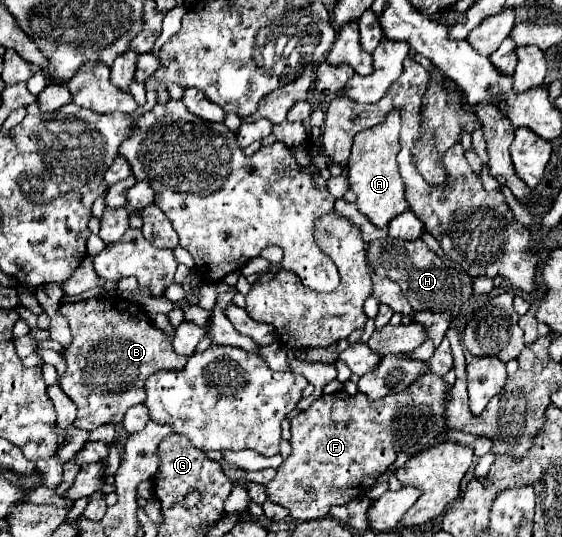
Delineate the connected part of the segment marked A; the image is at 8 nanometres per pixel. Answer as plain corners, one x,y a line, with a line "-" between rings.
391,110
385,122
369,130
357,132
353,138
351,156
347,162
351,190
357,196
357,206
363,214
369,216
369,220
375,226
387,226
389,220
393,220
397,214
409,210
409,204
405,200
405,186
403,186
399,166
397,166
399,126
401,126
401,116
397,110

